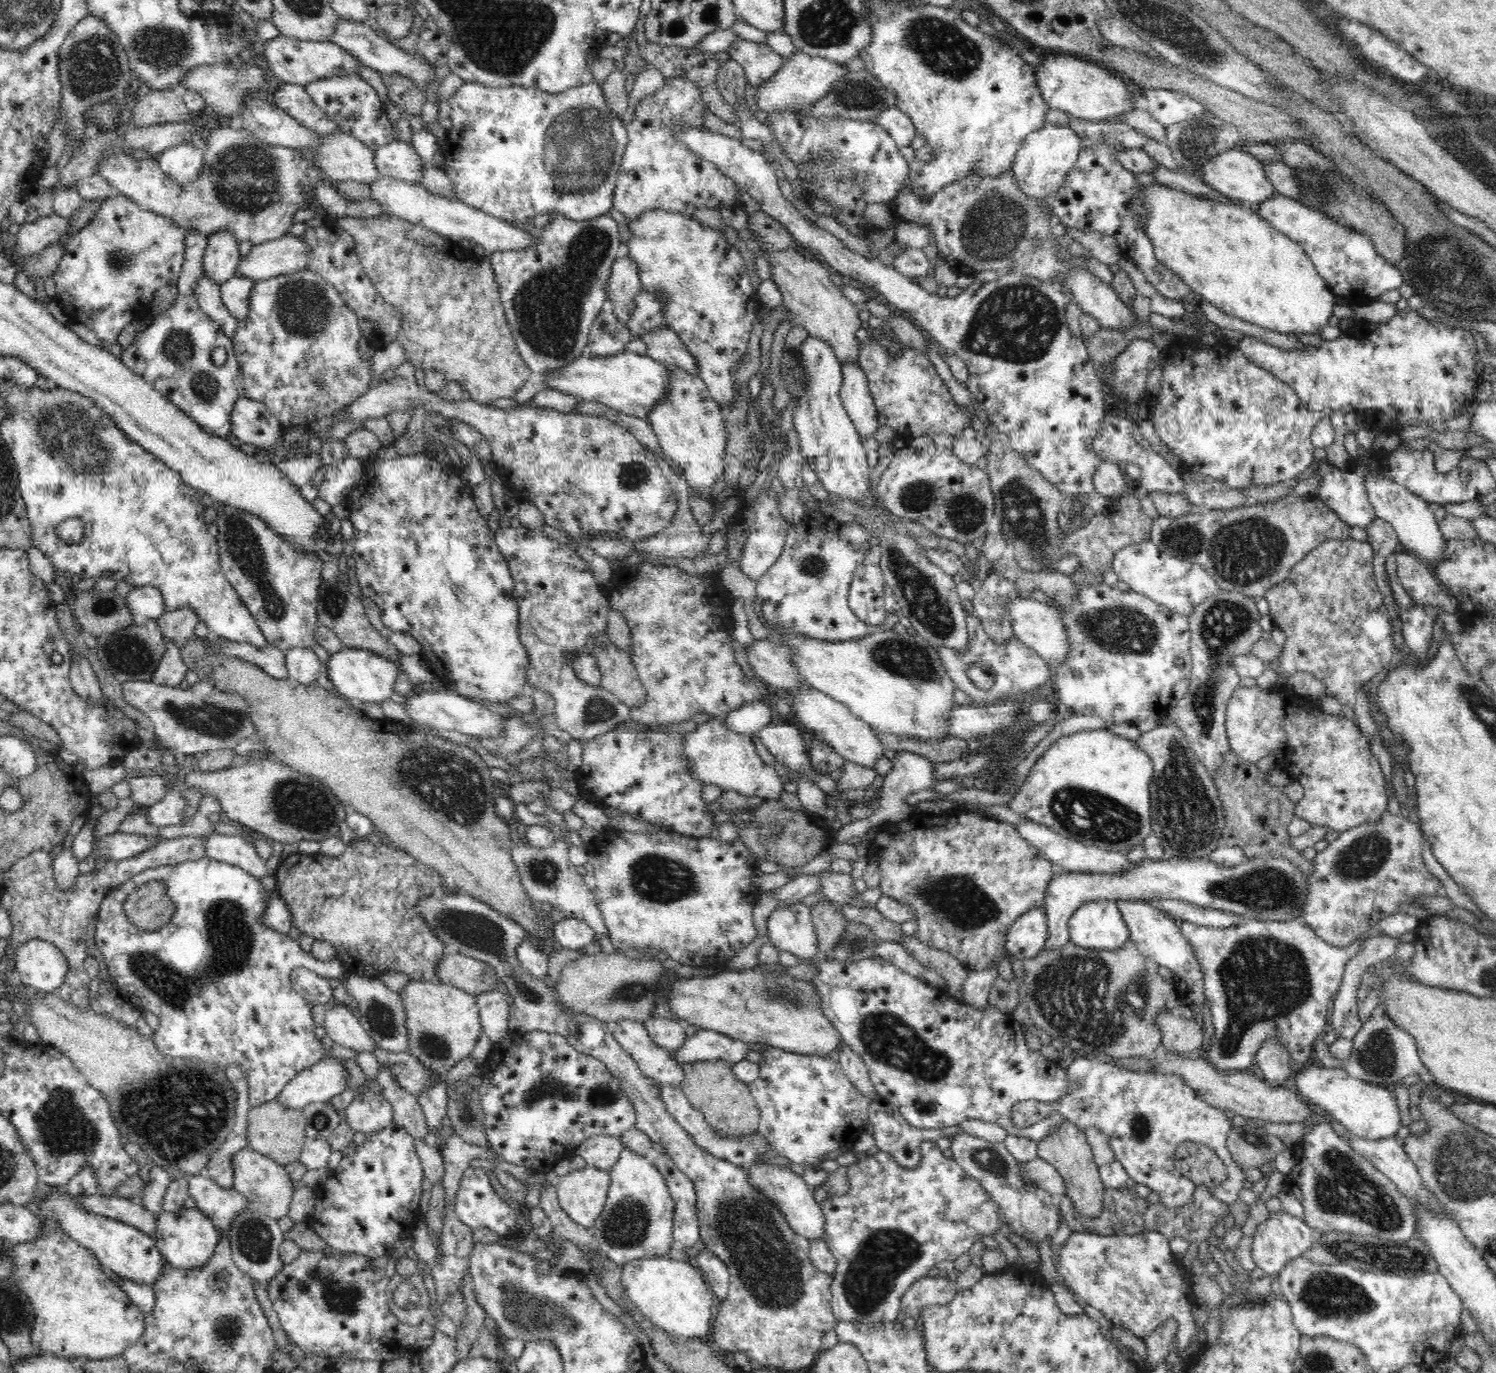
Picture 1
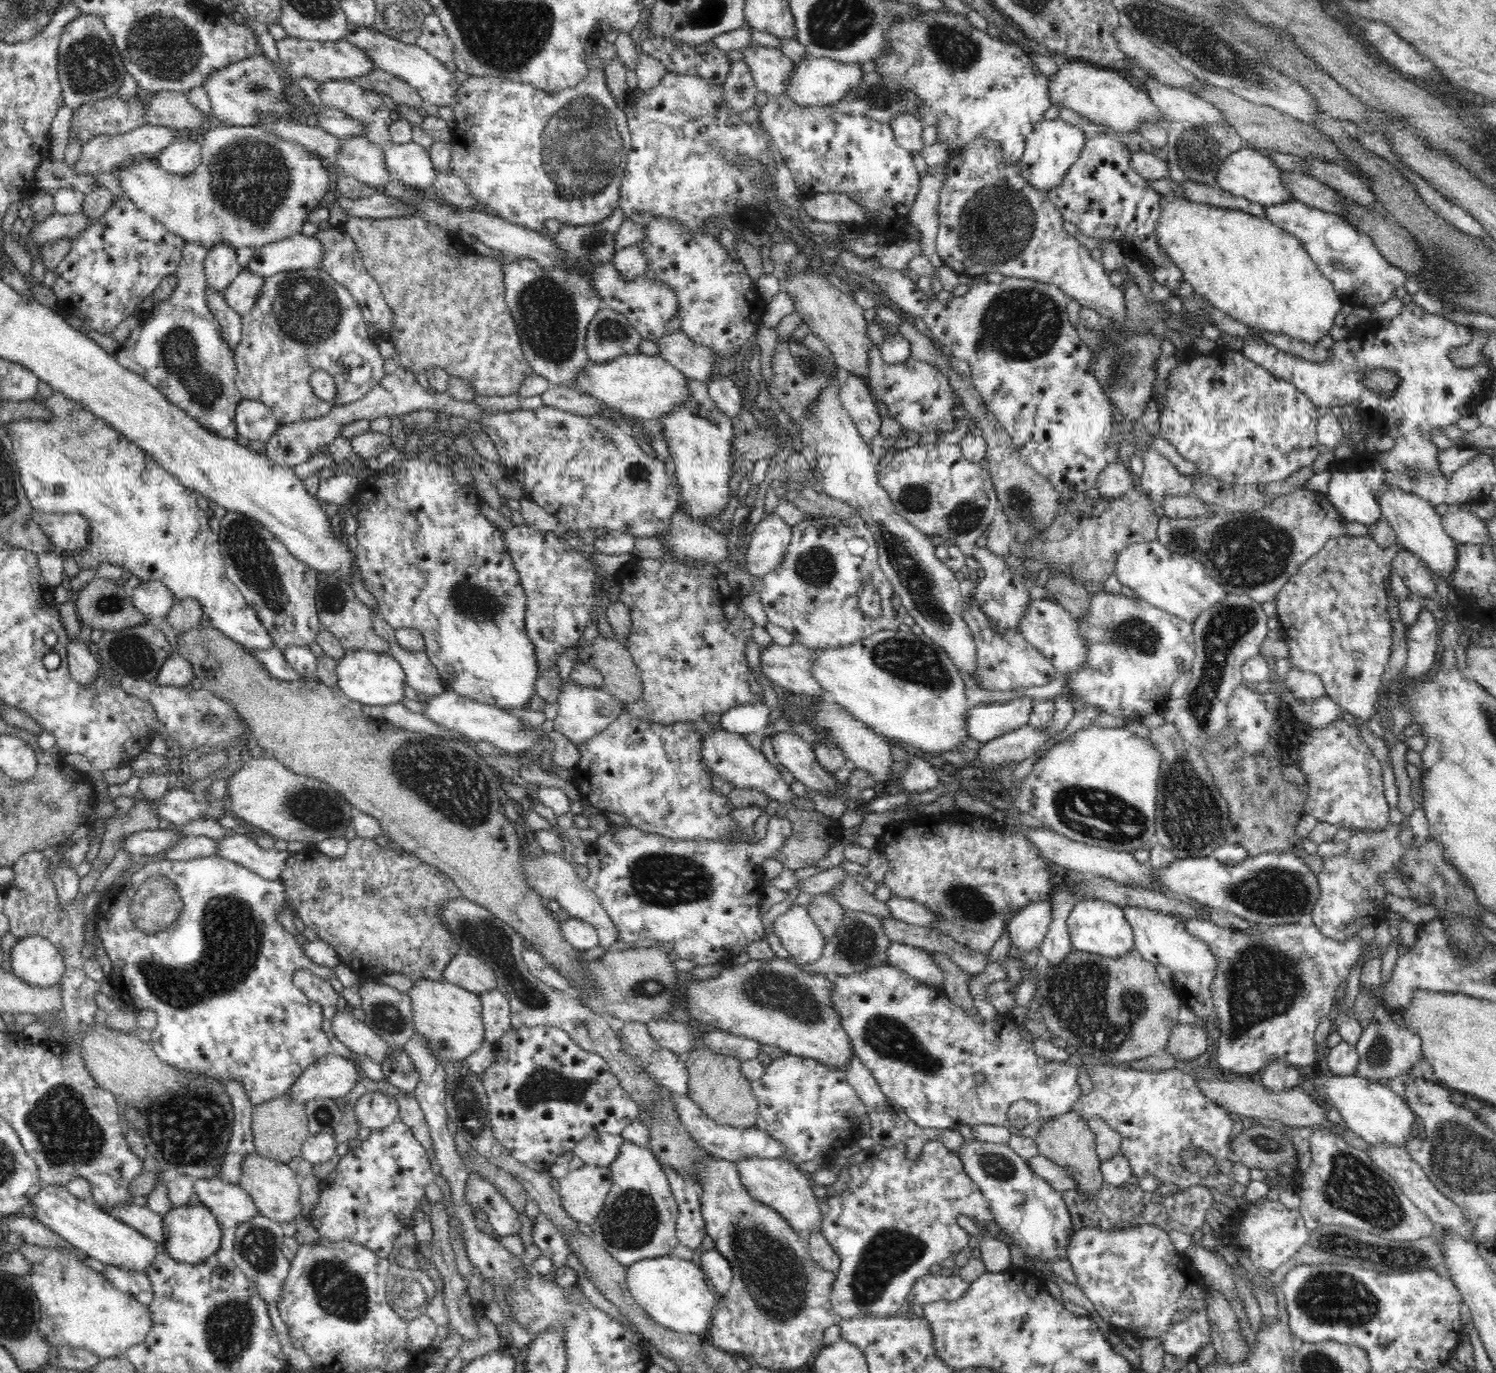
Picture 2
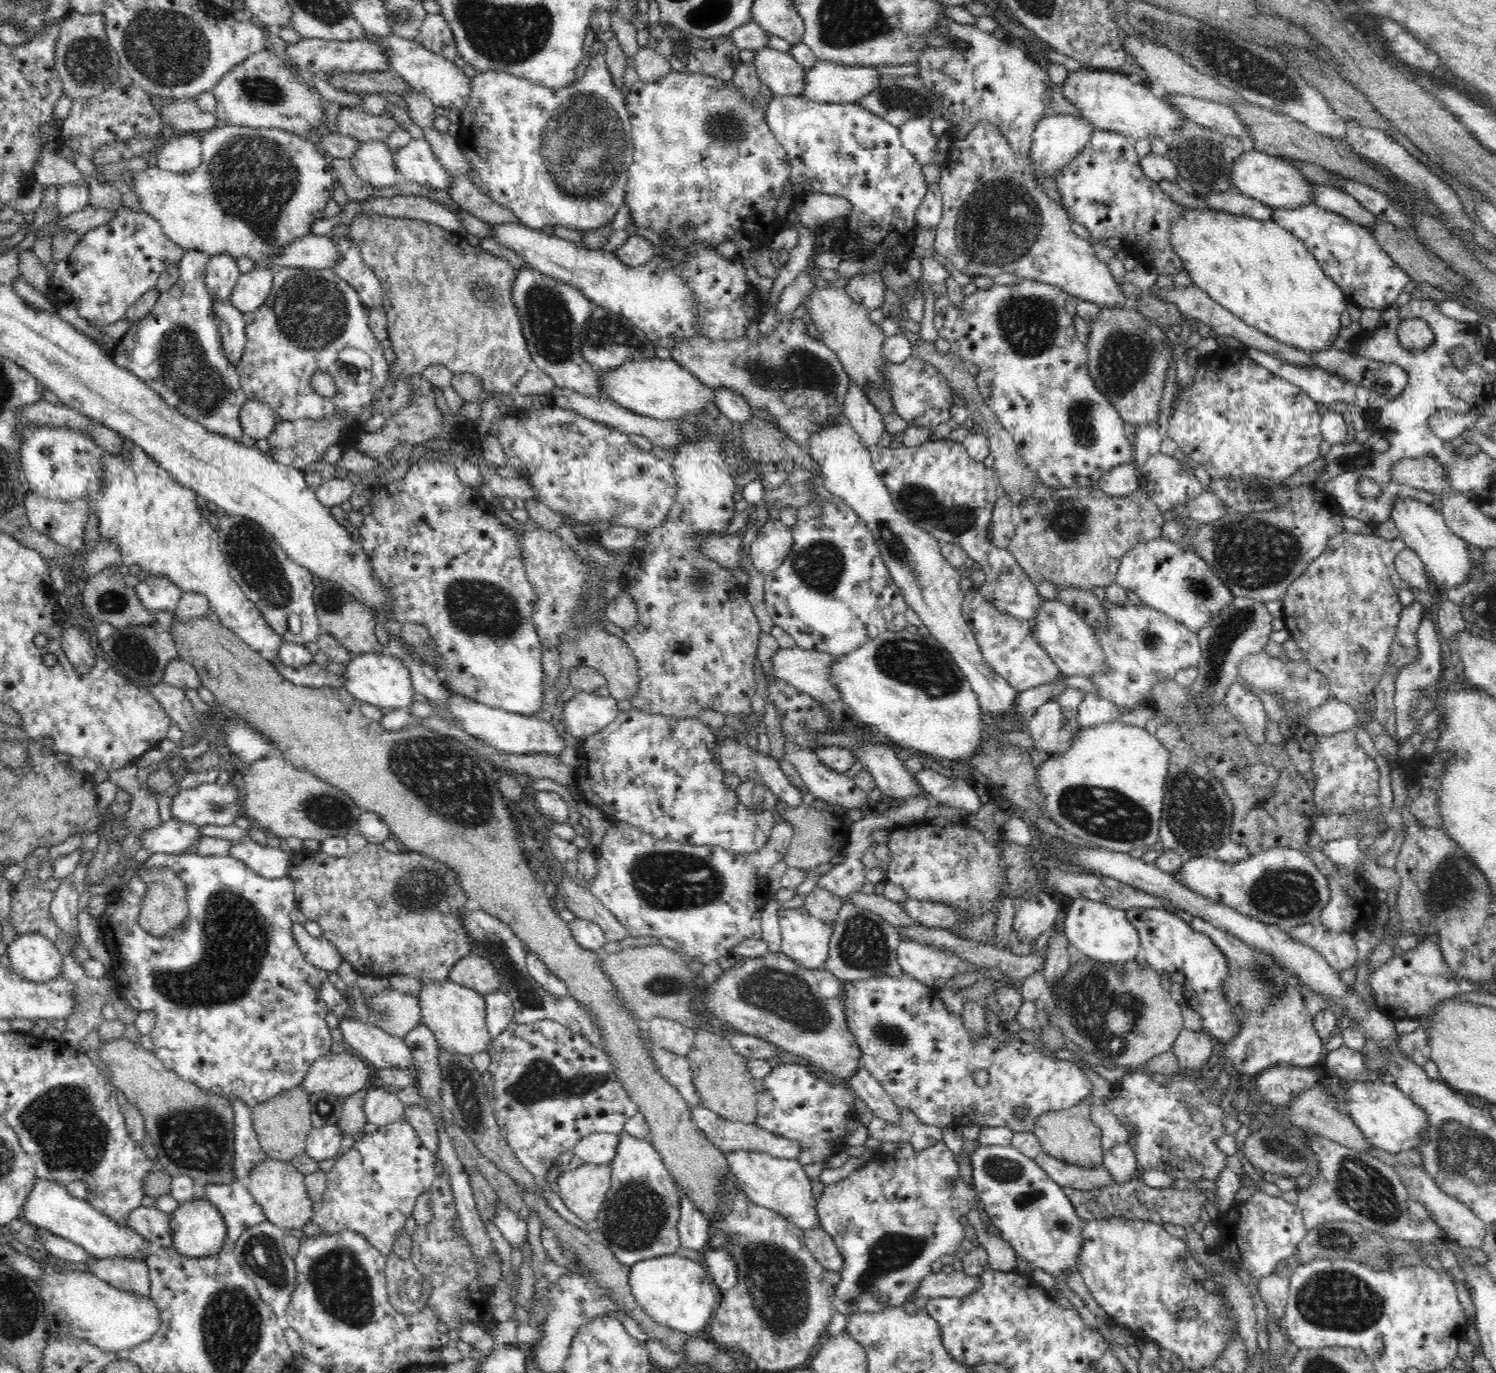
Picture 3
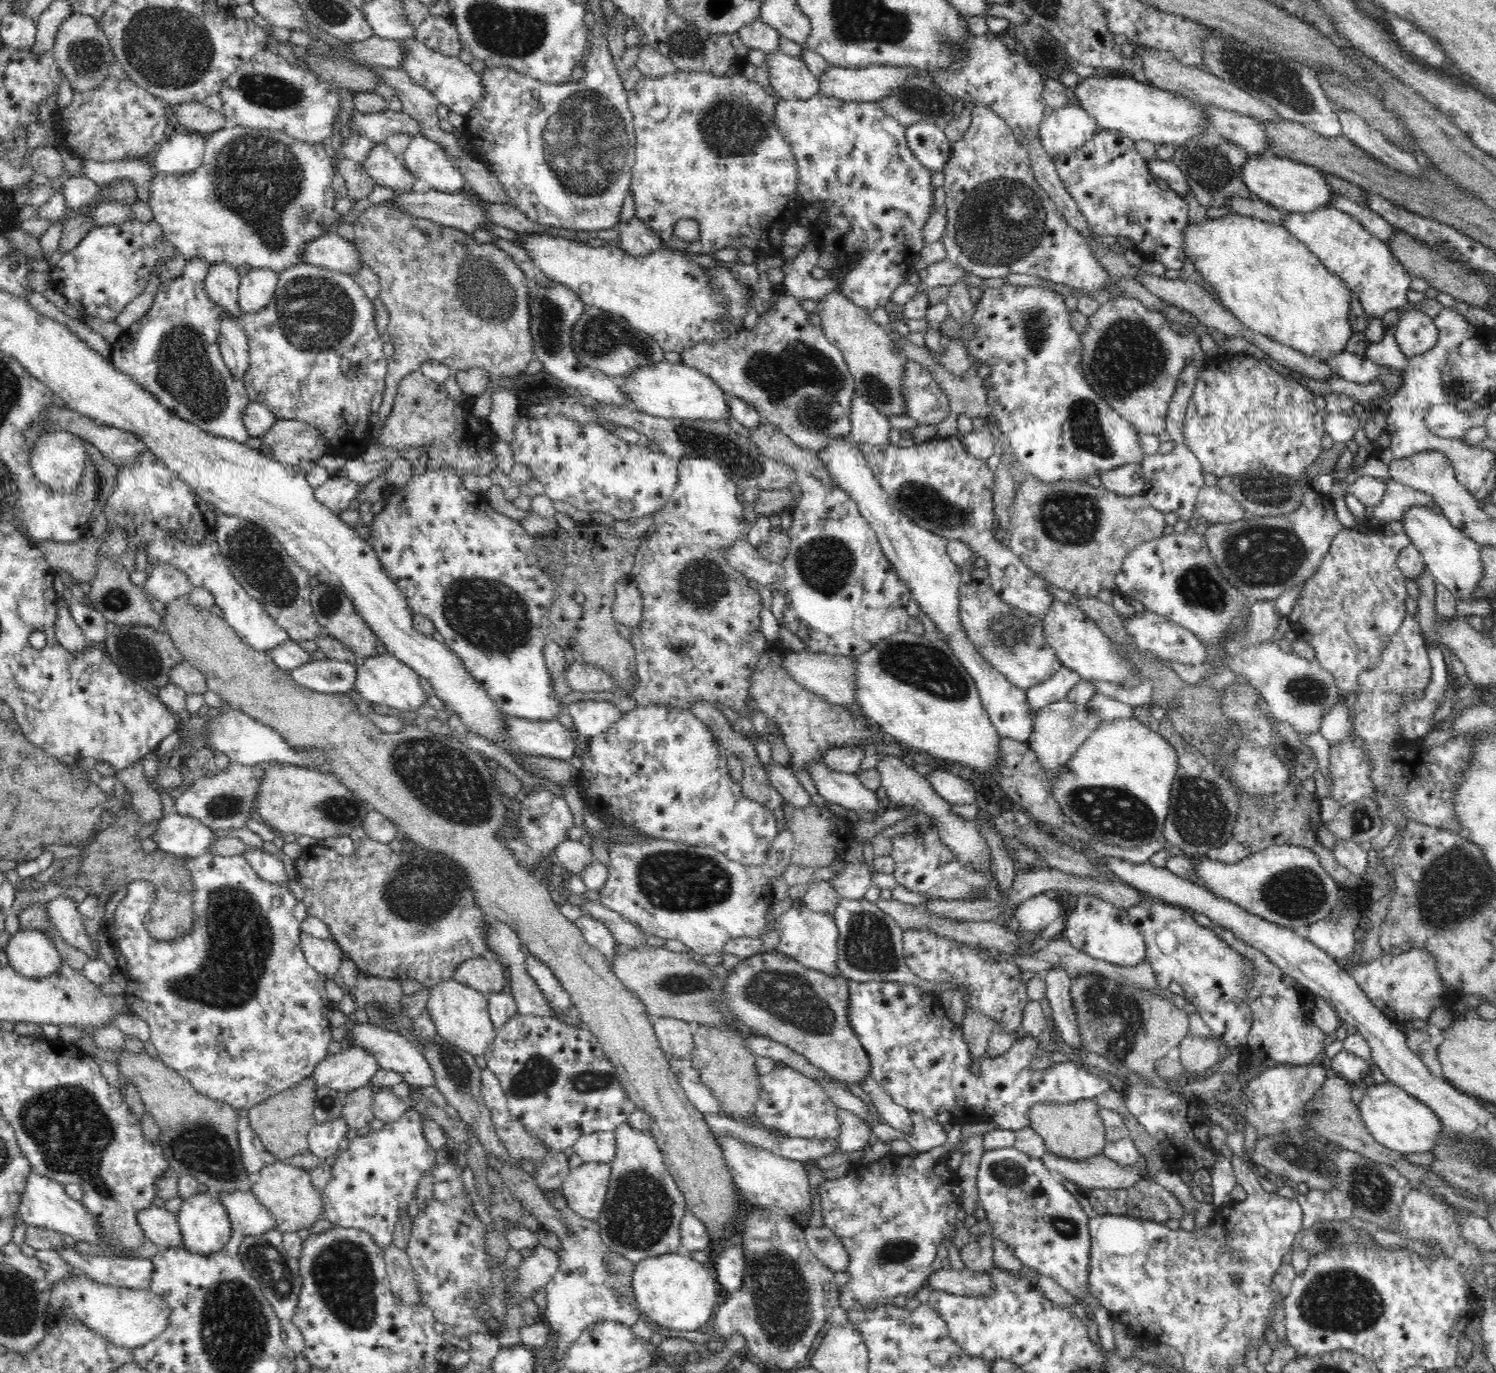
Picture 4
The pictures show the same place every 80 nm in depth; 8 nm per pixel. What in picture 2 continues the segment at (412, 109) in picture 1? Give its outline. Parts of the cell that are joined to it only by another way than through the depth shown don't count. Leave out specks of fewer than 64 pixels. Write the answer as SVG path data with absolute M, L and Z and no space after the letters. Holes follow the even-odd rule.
M372 70L369 74L352 79L355 84L362 85L366 89L374 90L382 95L386 94L397 104L410 106L418 111L423 106L424 100L419 92L407 84L403 79L384 70Z

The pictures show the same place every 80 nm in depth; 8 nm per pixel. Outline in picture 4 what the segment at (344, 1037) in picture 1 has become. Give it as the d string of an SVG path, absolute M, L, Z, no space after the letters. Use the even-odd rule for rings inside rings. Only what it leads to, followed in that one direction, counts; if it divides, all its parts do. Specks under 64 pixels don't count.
M368 1022L365 1024L355 1023L350 1028L350 1034L354 1039L354 1045L358 1045L358 1047L362 1047L362 1049L374 1055L374 1058L378 1061L379 1068L400 1073L404 1082L411 1086L422 1088L434 1086L434 1073L426 1057L417 1049L418 1047L415 1044L412 1044L411 1041L401 1036L398 1032L389 1032Z

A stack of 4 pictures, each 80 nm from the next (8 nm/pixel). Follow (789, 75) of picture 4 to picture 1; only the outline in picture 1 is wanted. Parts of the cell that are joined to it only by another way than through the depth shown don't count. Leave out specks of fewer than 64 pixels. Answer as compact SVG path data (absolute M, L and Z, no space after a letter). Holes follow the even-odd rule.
M736 40L732 48L727 50L731 60L738 62L746 79L752 86L766 84L778 70L786 64L786 60L780 54L774 53L765 44L748 42L746 40Z

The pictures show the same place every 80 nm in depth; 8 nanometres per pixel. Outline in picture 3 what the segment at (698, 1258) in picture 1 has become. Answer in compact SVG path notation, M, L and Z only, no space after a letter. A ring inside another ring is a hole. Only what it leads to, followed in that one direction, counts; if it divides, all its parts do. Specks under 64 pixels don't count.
M705 1249L702 1253L704 1267L712 1283L723 1294L737 1283L737 1266L732 1255L724 1249Z

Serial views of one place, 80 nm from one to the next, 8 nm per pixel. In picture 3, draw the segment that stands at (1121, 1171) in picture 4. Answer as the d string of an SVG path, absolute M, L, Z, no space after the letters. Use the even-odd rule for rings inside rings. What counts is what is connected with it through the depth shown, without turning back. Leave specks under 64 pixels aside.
M1040 1153L1036 1158L1033 1158L1033 1161L1037 1162L1037 1165L1062 1189L1070 1187L1089 1191L1103 1186L1124 1185L1122 1182L1114 1180L1103 1164L1094 1166L1094 1168L1072 1166L1068 1162L1052 1158L1046 1153Z

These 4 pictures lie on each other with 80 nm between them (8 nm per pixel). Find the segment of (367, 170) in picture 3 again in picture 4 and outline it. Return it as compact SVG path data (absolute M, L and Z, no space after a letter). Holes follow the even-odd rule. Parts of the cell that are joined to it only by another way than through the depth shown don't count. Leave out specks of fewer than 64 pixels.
M376 143L361 165L376 184L393 189L393 196L412 191L415 176L410 174L400 157L390 152L384 143Z

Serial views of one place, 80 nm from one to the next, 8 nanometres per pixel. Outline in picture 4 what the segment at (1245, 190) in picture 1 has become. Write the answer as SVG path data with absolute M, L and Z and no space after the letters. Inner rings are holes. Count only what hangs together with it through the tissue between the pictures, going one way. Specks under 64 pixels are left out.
M1270 153L1248 155L1241 171L1242 182L1250 192L1283 211L1310 212L1320 207L1330 207L1331 198L1336 194L1326 184L1325 173L1321 169Z

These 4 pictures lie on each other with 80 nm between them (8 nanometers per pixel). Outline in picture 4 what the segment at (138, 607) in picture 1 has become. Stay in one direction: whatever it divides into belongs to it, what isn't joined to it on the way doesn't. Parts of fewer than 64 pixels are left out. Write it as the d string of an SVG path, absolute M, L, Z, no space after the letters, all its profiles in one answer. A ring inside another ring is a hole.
M161 565L149 574L143 584L143 593L150 600L158 600L162 604L172 604L176 598L189 594L193 589L189 578L181 570L172 565Z

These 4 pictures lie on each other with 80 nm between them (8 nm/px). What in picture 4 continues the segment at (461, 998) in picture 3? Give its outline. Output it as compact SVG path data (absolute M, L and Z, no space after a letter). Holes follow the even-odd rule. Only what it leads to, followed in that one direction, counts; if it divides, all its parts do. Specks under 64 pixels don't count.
M453 979L430 987L426 1012L430 1015L432 1023L436 1025L438 1037L475 1057L483 1056L497 1036L489 1010L488 1000L480 992Z

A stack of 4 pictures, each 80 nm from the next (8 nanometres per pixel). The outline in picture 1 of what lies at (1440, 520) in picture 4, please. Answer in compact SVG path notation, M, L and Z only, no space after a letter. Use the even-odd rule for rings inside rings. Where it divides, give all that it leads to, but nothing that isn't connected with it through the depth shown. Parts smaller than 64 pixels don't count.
M1368 470L1366 476L1366 495L1374 507L1375 516L1384 520L1393 527L1399 539L1399 543L1412 551L1419 560L1428 560L1434 566L1442 562L1442 550L1446 546L1446 539L1440 531L1439 522L1434 514L1434 507L1426 503L1422 498L1410 493L1410 490L1393 482L1384 473L1372 473Z

